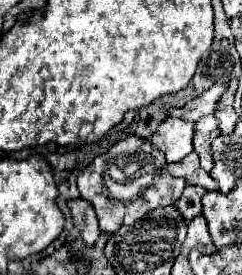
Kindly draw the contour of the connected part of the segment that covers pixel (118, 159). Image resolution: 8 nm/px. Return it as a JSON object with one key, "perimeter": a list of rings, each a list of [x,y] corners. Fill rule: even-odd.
{"perimeter":[[[126,137],[116,141],[108,151],[100,153],[78,177],[78,189],[82,199],[96,209],[100,229],[114,233],[122,225],[130,225],[144,217],[148,211],[164,205],[174,205],[186,187],[184,179],[172,177],[166,169],[166,159],[148,139]],[[108,173],[126,173],[126,183],[110,179]]]}

